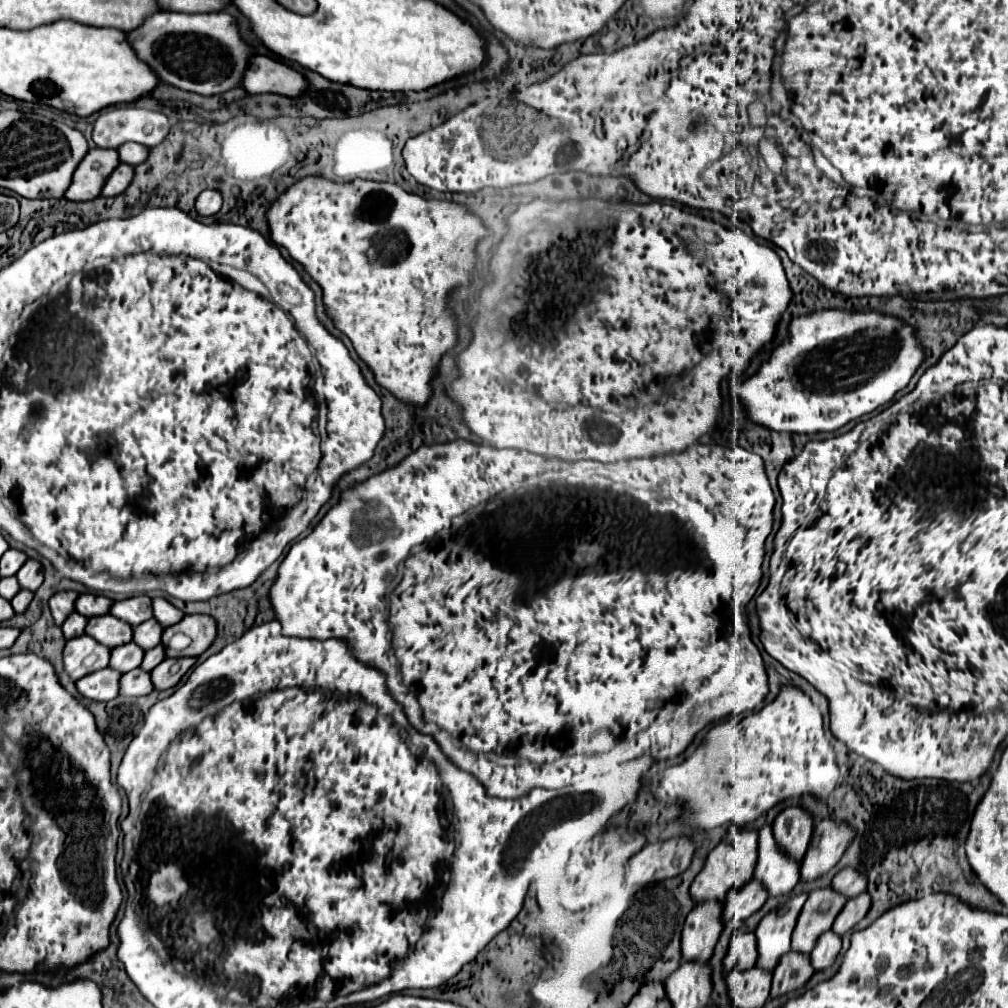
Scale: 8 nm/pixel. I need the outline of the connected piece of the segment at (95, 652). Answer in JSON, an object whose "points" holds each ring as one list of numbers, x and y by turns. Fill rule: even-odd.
{"points":[[89,635,69,639,63,649,63,665,73,681,79,681,87,673,105,669,109,665,109,649]]}

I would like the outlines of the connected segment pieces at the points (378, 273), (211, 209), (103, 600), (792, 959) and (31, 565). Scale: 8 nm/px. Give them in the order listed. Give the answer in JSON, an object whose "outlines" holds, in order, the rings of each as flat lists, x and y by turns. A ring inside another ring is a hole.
{"outlines":[[[305,177,301,179,299,183,295,183,293,187,289,187,287,193,283,193,273,205,271,209,267,211,267,221,269,221,269,227,271,227,271,239,277,243,277,245,283,245,289,255,299,261,305,271,321,285,323,289,323,303,329,311,329,315,333,317,335,321,335,327,341,329,353,343,357,355,371,367,371,371,375,373,377,377,377,383,383,385,385,389,389,389,395,397,399,397,401,401,411,401,415,405,425,405,429,395,431,395,431,387,429,387,429,381,431,377,435,375,435,369,437,369,437,363,441,359,441,355,451,349,455,343,457,343,457,335,455,335,455,323,451,319,451,313,447,311,447,293,465,283,467,279,471,279,471,271,475,269,475,245,481,237,485,237,489,231,483,227,481,219,471,215,463,205,459,203,451,203,451,201,427,201,419,195,411,195,407,191,403,191,399,185,393,185,393,183,375,183,375,181,363,181,363,179,355,179,353,183,333,183,333,181,327,181,327,179,321,179,321,177],[375,243,379,243,379,253,375,255,369,255,367,257,367,251,369,247,373,247]],[[205,190,197,197,195,207,199,215,215,215,221,209,221,203,223,203,223,197,219,191]],[[83,593,75,601,75,611,81,613,83,617,97,617,97,615,107,615,111,605,113,605,113,601,103,595]],[[785,953,785,957,781,957,779,965,773,971,773,983,771,983,771,999,781,997,785,993,791,993,795,989,805,987,805,983,811,979,813,975,813,967,809,961,809,955,803,953]],[[27,559,25,565,17,571,15,577,19,579,21,589,37,591,39,585,43,583,43,567,41,567,41,563,35,561,35,559]]]}

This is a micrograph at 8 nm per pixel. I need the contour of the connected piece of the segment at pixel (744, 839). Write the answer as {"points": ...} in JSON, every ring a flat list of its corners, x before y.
{"points":[[731,825,729,835,709,853,705,867,701,869,701,873,695,877,695,881,691,883,691,897,695,903,701,901,725,901,727,893,733,887,745,887,751,877,753,877,753,867,757,861,757,831,753,829,741,829]]}

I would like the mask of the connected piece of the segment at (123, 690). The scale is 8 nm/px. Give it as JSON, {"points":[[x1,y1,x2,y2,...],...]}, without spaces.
{"points":[[141,667,139,669,133,669,133,671,125,673,125,675,121,675,119,695,125,695,125,697,141,697,141,695,149,695,151,691,153,691,151,677]]}

